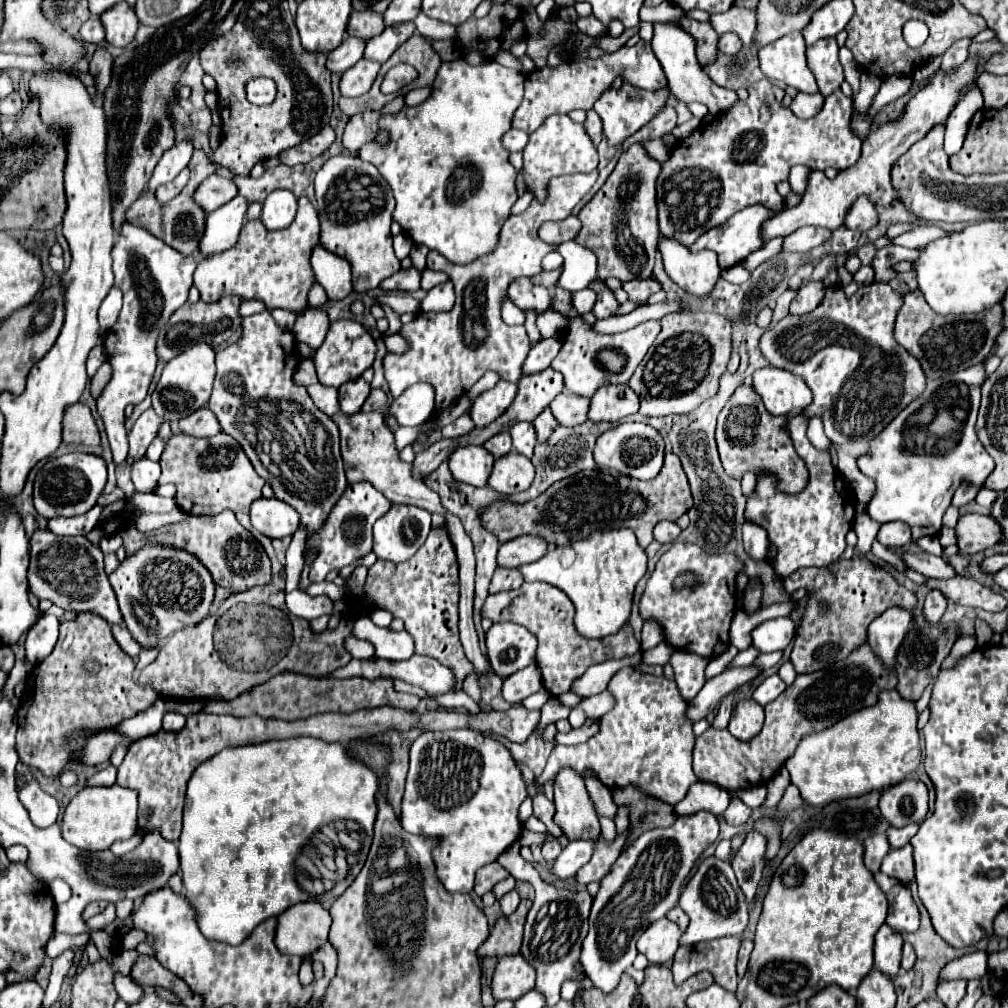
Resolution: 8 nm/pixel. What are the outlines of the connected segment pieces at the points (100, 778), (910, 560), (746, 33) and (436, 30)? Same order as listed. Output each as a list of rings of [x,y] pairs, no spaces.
[[[108,765],[108,767],[100,769],[98,773],[94,773],[86,781],[88,787],[94,787],[94,785],[114,785],[114,783],[116,783],[116,769],[114,769],[114,765]]]
[[[904,553],[902,561],[908,569],[922,573],[924,577],[936,577],[936,579],[950,579],[954,577],[954,571],[950,565],[942,561],[942,557],[928,555],[928,553]]]
[[[732,5],[726,13],[718,13],[710,17],[712,27],[724,35],[724,33],[736,33],[742,41],[742,45],[750,45],[756,29],[756,15],[752,9],[736,7]]]
[[[420,13],[420,15],[414,19],[414,25],[416,25],[416,29],[418,29],[426,39],[432,39],[432,41],[454,39],[454,27],[452,27],[452,25],[434,21],[434,19],[426,17],[424,13]]]

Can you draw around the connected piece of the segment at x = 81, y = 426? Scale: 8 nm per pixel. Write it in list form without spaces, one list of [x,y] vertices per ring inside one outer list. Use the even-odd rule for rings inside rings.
[[[82,403],[70,405],[66,409],[64,419],[64,443],[82,443],[82,445],[98,445],[100,435],[94,423],[94,417],[88,407]]]

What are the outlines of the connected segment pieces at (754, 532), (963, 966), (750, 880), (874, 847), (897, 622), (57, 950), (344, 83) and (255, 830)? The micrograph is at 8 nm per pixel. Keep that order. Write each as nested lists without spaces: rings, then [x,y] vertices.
[[[746,521],[744,527],[742,527],[742,535],[744,535],[744,549],[748,551],[748,555],[756,561],[764,561],[766,551],[768,551],[766,531],[760,525]]]
[[[974,951],[966,953],[954,961],[950,961],[944,969],[940,979],[982,979],[986,975],[986,961],[988,953],[986,951]]]
[[[748,831],[744,845],[738,849],[738,855],[732,861],[734,873],[738,877],[738,885],[746,895],[746,901],[752,901],[762,877],[762,869],[766,853],[766,837],[756,831]]]
[[[872,835],[864,841],[864,847],[866,847],[866,853],[864,853],[864,863],[866,867],[876,873],[880,869],[880,863],[882,859],[888,855],[890,851],[890,843],[886,839],[886,835]]]
[[[890,607],[868,627],[868,645],[878,653],[882,663],[892,669],[894,655],[908,631],[912,613],[902,607]]]
[[[54,933],[54,937],[50,939],[48,943],[48,957],[50,959],[56,959],[58,955],[62,955],[66,949],[70,951],[78,951],[80,947],[84,947],[88,943],[88,935],[76,935],[76,937],[70,937],[70,935],[58,935]]]
[[[360,59],[354,67],[350,67],[346,73],[342,73],[340,79],[340,91],[344,97],[358,97],[362,93],[366,93],[376,75],[380,71],[380,63],[370,61],[370,59]]]
[[[292,737],[292,739],[278,739],[278,741],[266,741],[250,747],[230,747],[230,751],[222,751],[214,755],[214,759],[208,759],[202,763],[192,779],[188,781],[188,793],[186,793],[186,807],[184,807],[184,829],[180,835],[180,871],[182,881],[186,887],[186,899],[196,911],[196,923],[204,937],[212,941],[222,941],[228,945],[240,945],[258,923],[266,921],[268,917],[278,917],[282,911],[292,907],[294,903],[310,900],[312,897],[301,889],[295,879],[294,861],[300,854],[302,847],[306,845],[306,839],[318,831],[318,827],[324,827],[338,819],[350,819],[356,821],[362,827],[362,835],[370,835],[374,829],[378,805],[376,805],[376,793],[378,793],[378,775],[360,759],[354,759],[348,747],[340,743],[326,743],[316,737]]]

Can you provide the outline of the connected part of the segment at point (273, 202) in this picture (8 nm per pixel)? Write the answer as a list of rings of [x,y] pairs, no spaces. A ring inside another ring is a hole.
[[[286,189],[272,191],[262,205],[260,219],[268,231],[286,229],[294,221],[296,209],[298,209],[298,201],[292,191],[286,191]]]

